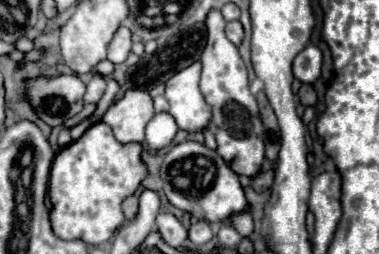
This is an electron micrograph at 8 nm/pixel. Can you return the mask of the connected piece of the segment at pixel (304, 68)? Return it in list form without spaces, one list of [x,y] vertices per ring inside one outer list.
[[[306,46],[294,60],[294,76],[304,84],[314,84],[320,78],[322,60],[322,52],[316,46]]]

